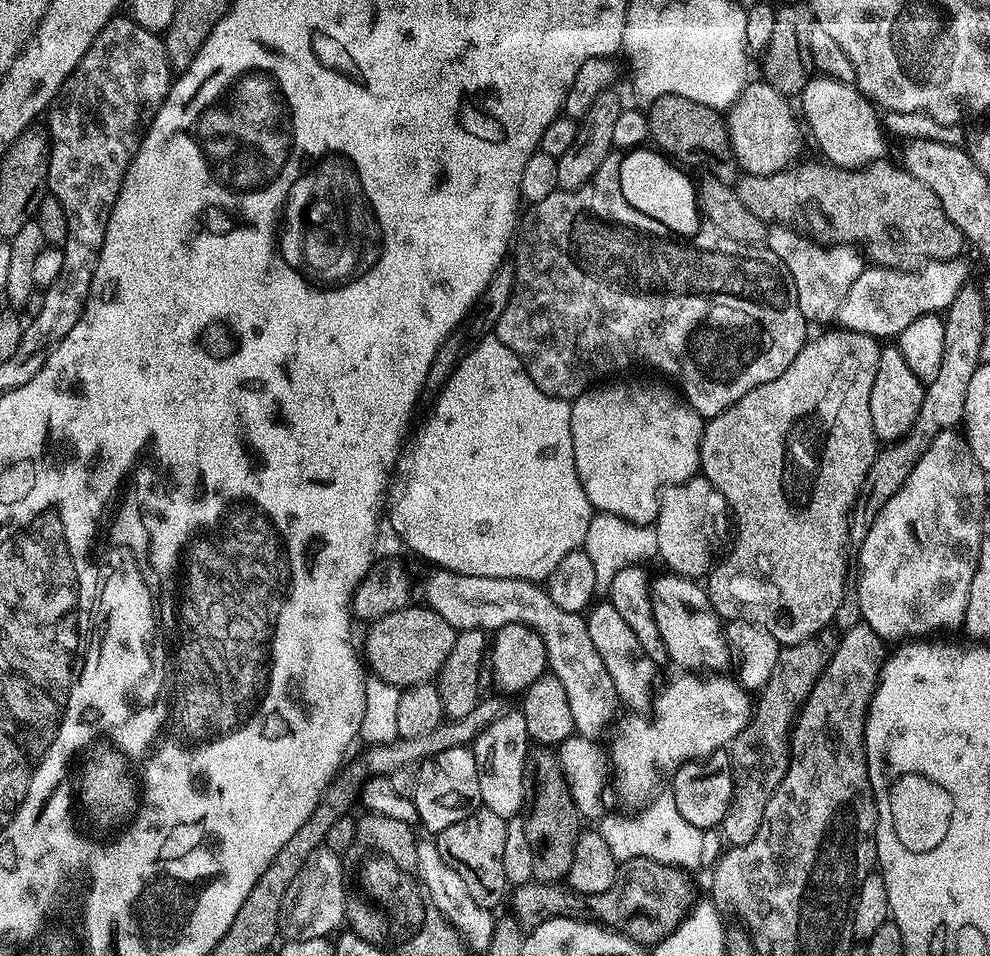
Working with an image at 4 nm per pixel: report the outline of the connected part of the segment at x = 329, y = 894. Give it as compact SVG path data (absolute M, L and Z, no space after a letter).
M327 846L306 858L284 899L282 932L287 939L328 938L345 923L350 888L344 885L344 864L340 860L343 859Z

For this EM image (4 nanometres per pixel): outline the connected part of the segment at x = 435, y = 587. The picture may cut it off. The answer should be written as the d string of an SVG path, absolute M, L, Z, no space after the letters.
M436 568L424 580L423 603L446 618L452 628L462 632L475 628L495 630L506 621L510 624L525 624L527 628L538 632L548 650L551 675L556 676L566 689L570 714L574 717L574 726L579 735L599 737L608 719L610 724L617 715L618 697L614 678L610 678L610 673L602 663L602 654L598 654L590 638L587 619L579 612L562 610L550 598L547 587L530 580L482 578Z

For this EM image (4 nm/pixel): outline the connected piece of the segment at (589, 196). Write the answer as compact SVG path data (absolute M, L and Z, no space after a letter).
M648 146L625 152L613 150L606 162L598 166L590 182L569 192L558 190L550 194L550 198L542 198L542 202L531 205L527 209L528 213L523 213L518 224L520 246L518 256L514 259L516 288L506 310L502 310L502 318L498 318L494 336L506 346L510 346L514 354L520 356L520 361L528 369L534 383L546 394L571 402L597 382L603 381L600 379L607 372L624 372L627 368L636 368L641 364L644 368L657 368L658 371L665 372L670 379L676 380L675 387L682 393L689 406L698 415L711 418L734 406L734 402L738 402L742 394L778 378L778 374L782 374L786 366L790 366L790 362L794 362L794 358L798 358L798 354L803 350L810 336L810 325L798 306L798 290L782 258L778 258L778 254L771 252L767 246L739 244L728 240L721 236L718 229L711 226L704 227L705 229L692 228L694 180L683 171L687 172L669 157Z

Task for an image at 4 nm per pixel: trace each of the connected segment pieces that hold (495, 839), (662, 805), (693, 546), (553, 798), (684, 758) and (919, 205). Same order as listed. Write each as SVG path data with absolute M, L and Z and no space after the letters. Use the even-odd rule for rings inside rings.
M483 806L474 814L462 818L462 822L454 822L454 826L446 826L435 837L434 843L438 854L442 854L442 862L450 866L466 882L466 890L470 890L470 898L486 909L496 910L500 903L505 903L510 892L506 878L506 870L502 866L502 854L506 850L506 830L508 821L503 820L494 810Z
M671 791L663 792L659 793L638 815L635 815L638 816L636 818L605 815L599 823L598 831L609 843L610 850L613 851L618 862L646 857L648 860L664 865L679 867L686 872L699 869L702 866L703 829L691 825L686 818L683 818Z
M700 474L684 484L671 484L663 489L660 512L654 521L658 538L658 556L672 567L669 569L675 575L700 578L709 571L713 563L714 555L712 556L711 550L708 549L708 532L704 529L704 523L708 520L708 495L713 495L713 492L712 485Z
M555 755L537 764L535 761L534 776L535 772L536 789L533 792L531 789L530 807L524 820L526 838L530 838L530 850L534 850L532 880L538 884L558 884L567 881L570 868L574 866L574 850L582 831L582 817L574 806L574 798Z
M676 674L664 689L655 693L650 704L652 717L621 715L615 721L616 733L610 748L610 772L616 792L628 808L640 810L657 795L659 784L683 766L721 751L748 725L753 701L735 679L724 674ZM749 696L749 700L748 700ZM620 720L620 721L619 721ZM658 787L658 788L656 788Z
M884 158L873 160L865 169L840 168L836 164L829 164L827 162L819 162L820 164L801 163L799 166L784 168L781 172L775 172L769 176L745 175L739 181L738 191L746 208L758 217L759 220L765 222L771 222L773 220L771 223L776 226L795 226L805 237L811 238L815 243L823 246L861 246L860 244L868 244L868 252L866 251L867 259L873 265L882 268L912 270L917 266L923 266L929 262L943 262L945 260L957 259L961 255L960 251L966 248L966 241L964 235L958 230L958 226L954 226L954 222L950 222L950 218L946 218L946 210L942 210L942 202L938 202L934 190L930 190L930 186L926 186L926 182L914 178L914 174L910 174L908 169L899 163L896 163L897 165L887 164L886 161L887 159Z

